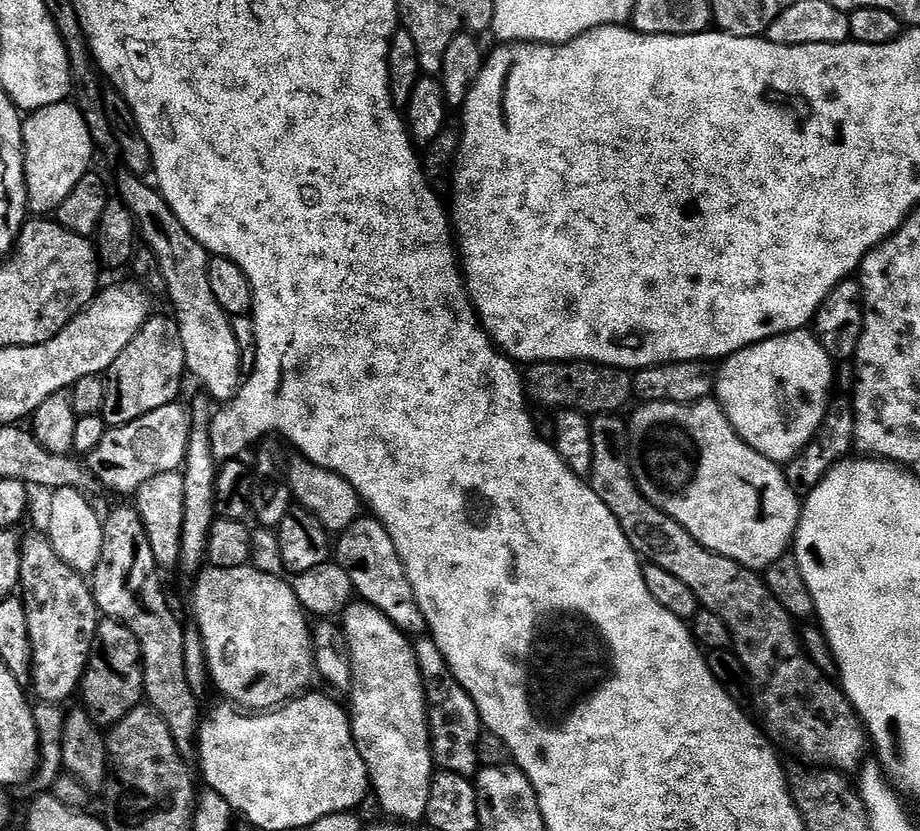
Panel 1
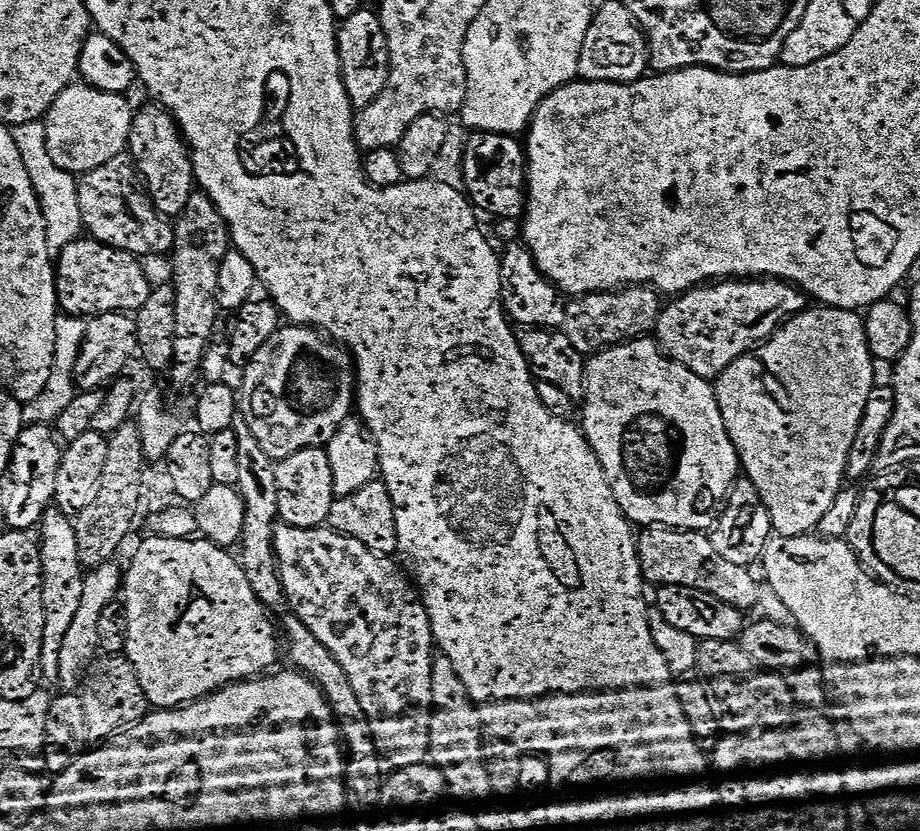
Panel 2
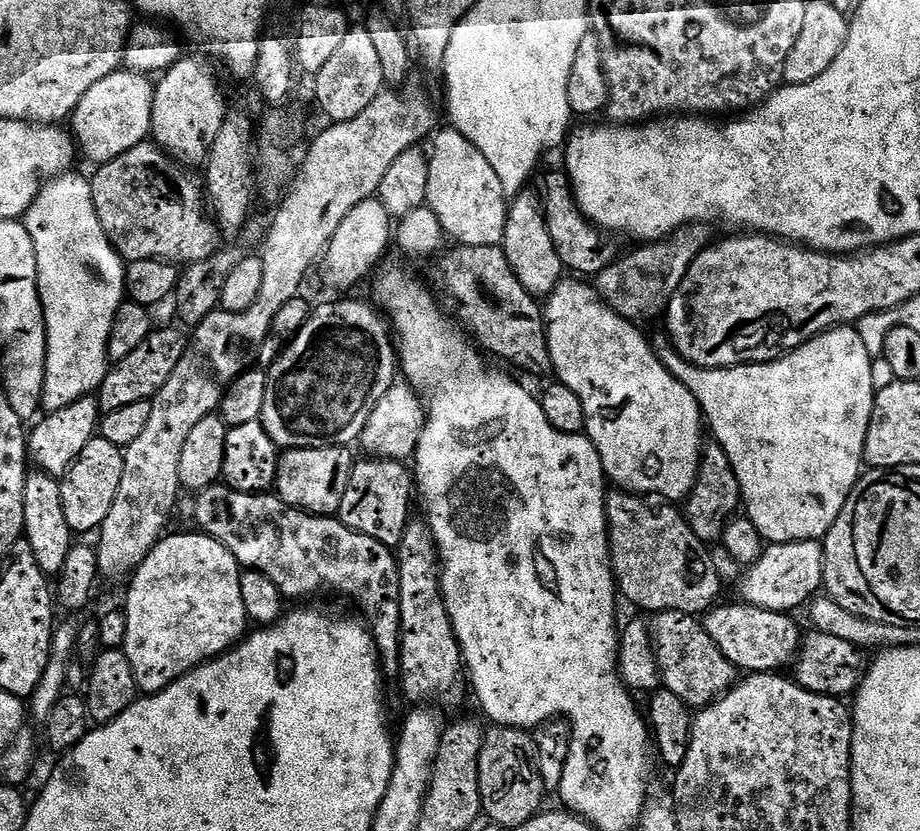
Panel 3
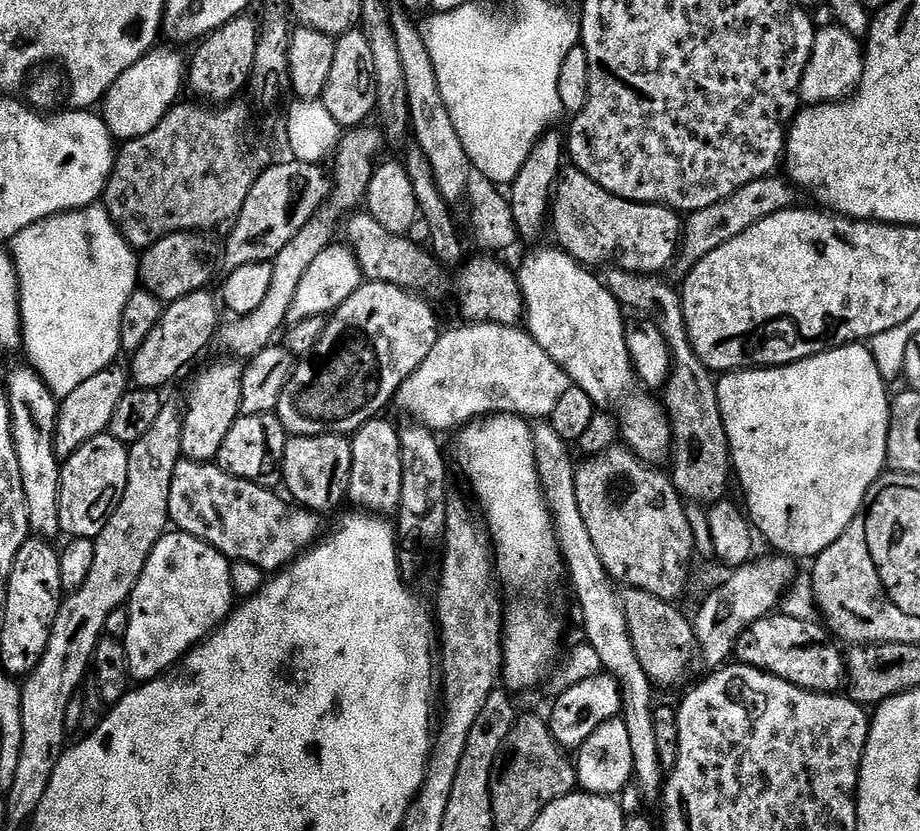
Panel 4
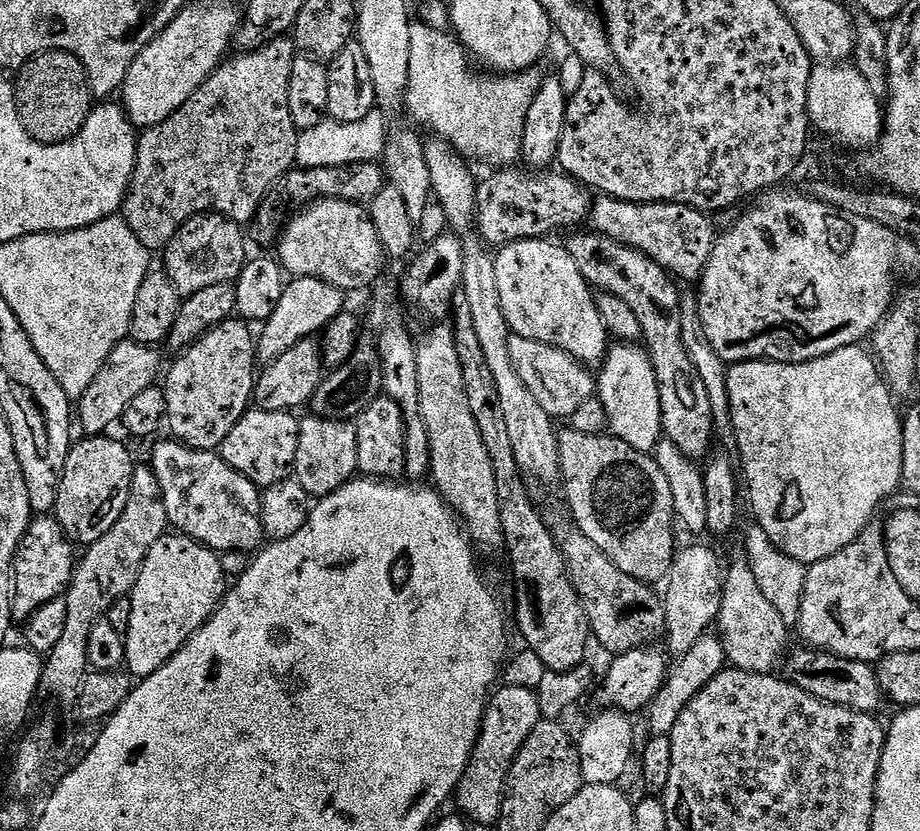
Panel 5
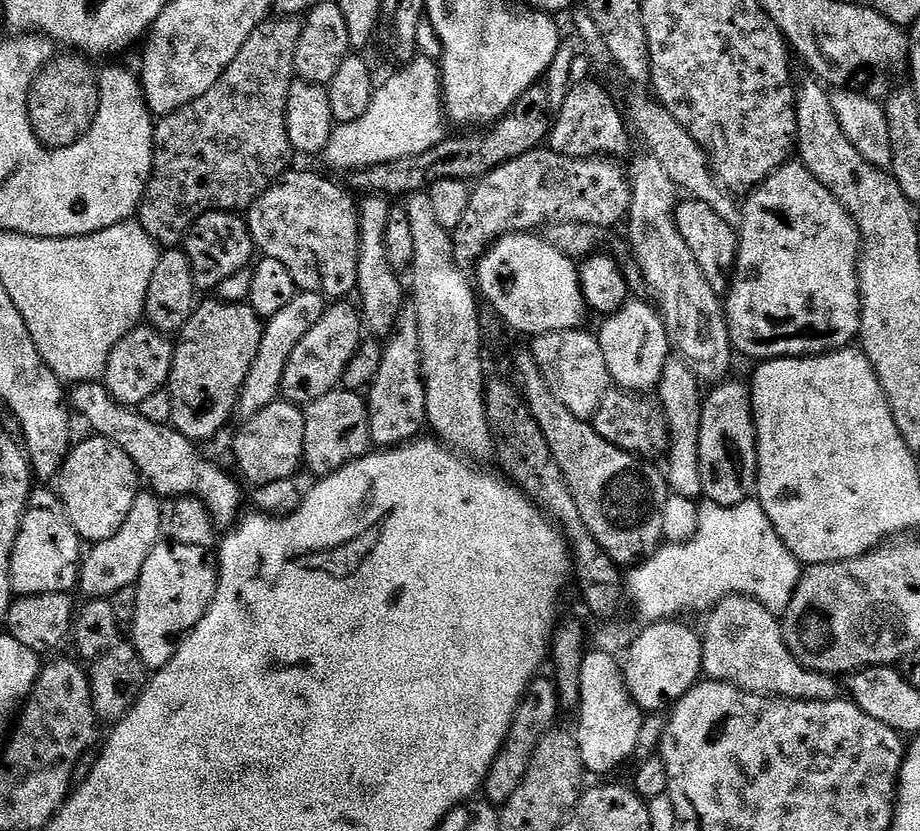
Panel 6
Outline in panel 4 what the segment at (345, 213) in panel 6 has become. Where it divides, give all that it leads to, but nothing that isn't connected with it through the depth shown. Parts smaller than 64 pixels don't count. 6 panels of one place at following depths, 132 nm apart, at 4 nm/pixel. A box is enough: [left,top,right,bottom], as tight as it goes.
[347,214,442,290]

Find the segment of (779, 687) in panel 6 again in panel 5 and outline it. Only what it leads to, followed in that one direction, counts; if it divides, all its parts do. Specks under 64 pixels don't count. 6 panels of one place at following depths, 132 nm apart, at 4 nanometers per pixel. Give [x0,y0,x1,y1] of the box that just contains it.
[716,546,789,675]

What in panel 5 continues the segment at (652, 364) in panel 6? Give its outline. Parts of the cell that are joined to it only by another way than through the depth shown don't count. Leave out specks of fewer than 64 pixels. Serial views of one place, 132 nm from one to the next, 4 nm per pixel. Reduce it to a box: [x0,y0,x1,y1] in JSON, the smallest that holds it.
[598,343,664,453]

